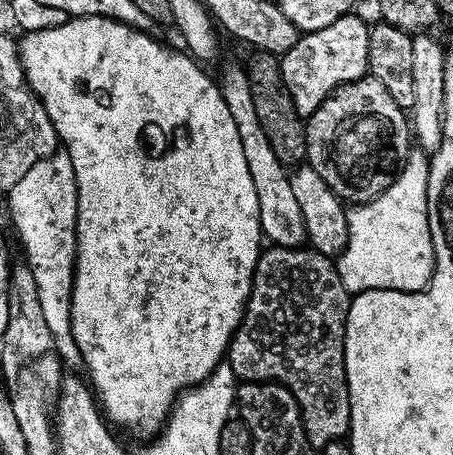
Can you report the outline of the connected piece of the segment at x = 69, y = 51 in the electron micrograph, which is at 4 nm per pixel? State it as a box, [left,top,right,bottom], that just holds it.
[20,16,264,438]

